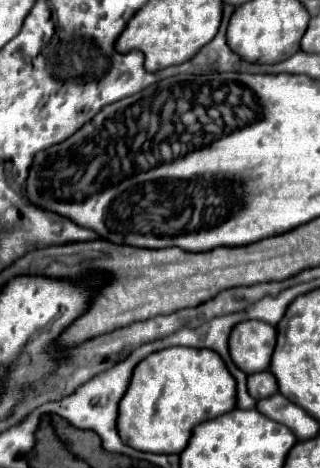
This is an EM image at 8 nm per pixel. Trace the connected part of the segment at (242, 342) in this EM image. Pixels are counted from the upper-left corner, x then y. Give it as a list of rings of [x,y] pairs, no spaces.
[[[243,321],[229,337],[231,359],[247,375],[267,371],[277,343],[277,329],[263,321]]]

